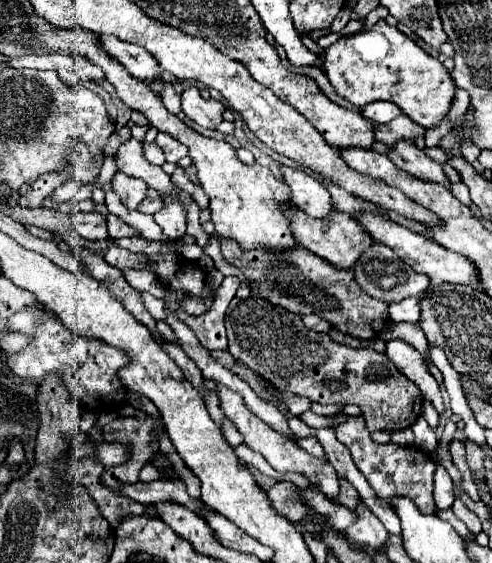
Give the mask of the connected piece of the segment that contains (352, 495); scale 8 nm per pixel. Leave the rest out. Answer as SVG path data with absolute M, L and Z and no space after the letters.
M341 479L341 491L339 491L339 497L337 499L339 499L341 505L345 505L349 509L355 509L359 505L357 491L353 491L353 487L349 487L349 483L345 483L343 479Z

